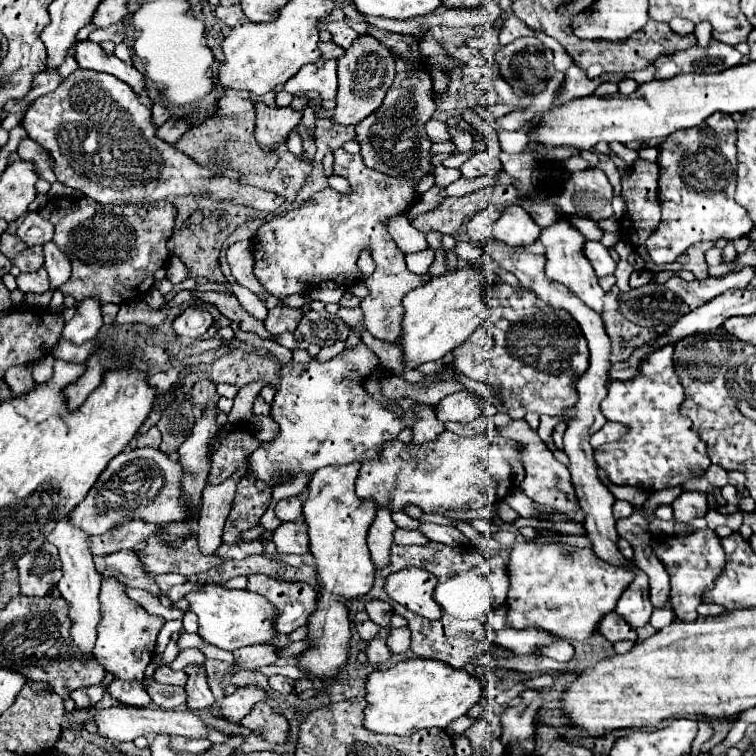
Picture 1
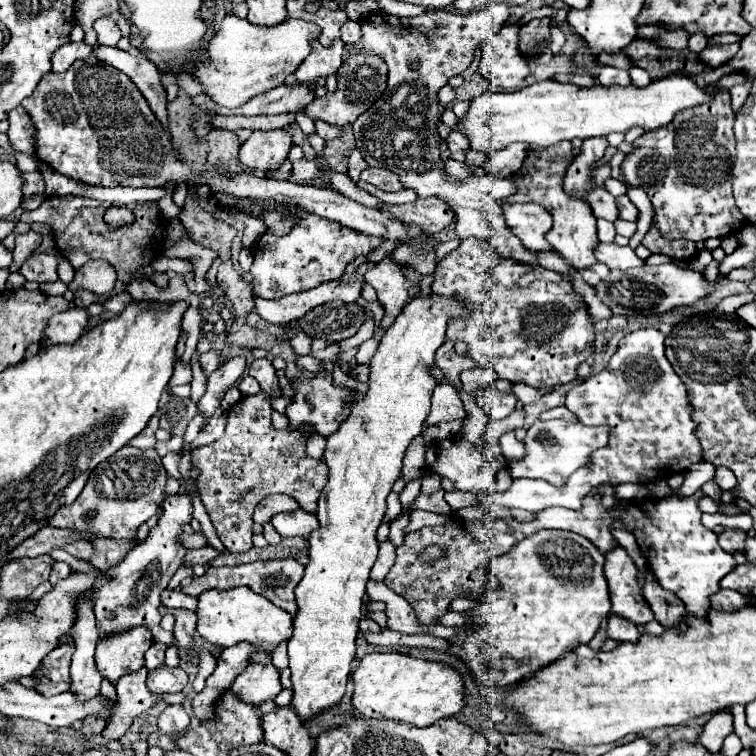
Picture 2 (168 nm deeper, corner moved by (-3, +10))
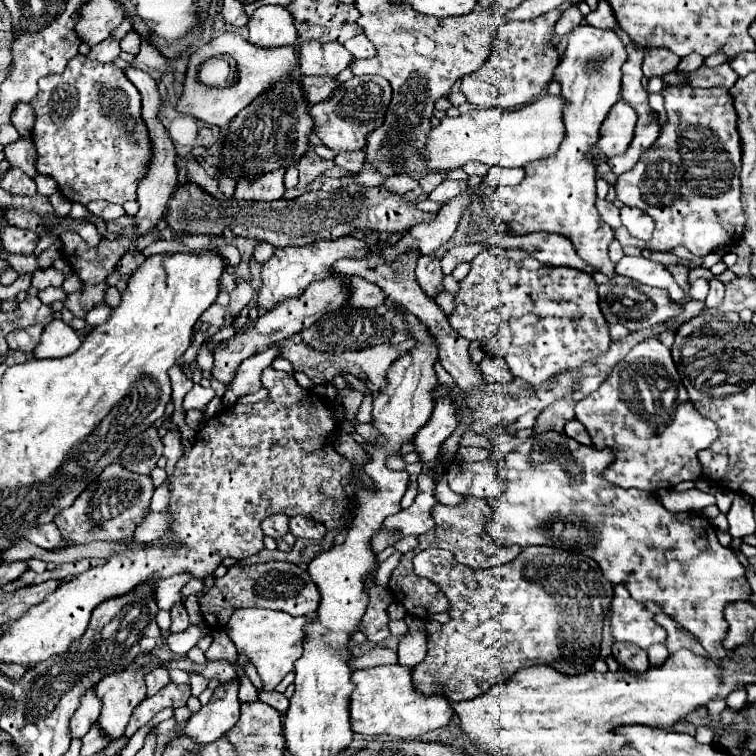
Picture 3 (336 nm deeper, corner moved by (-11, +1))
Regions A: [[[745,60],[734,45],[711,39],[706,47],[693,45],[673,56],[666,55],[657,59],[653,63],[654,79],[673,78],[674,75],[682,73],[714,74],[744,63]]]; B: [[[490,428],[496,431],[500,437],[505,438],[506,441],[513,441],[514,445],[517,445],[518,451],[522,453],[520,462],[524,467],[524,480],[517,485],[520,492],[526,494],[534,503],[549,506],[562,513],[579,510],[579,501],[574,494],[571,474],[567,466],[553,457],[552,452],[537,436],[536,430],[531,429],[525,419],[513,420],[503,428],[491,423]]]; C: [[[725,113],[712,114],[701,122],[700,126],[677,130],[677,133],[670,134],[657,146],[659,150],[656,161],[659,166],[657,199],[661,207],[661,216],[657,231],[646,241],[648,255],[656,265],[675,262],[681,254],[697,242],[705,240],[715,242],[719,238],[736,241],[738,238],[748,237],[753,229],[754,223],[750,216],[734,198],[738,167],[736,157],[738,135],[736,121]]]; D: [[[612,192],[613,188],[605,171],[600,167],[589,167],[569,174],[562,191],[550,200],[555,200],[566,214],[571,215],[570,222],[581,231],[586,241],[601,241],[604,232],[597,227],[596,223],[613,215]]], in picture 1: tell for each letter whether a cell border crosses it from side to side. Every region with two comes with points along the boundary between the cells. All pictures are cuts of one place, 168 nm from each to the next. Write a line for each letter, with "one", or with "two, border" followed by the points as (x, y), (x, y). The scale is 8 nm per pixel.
A: one
B: one
C: one
D: two, border (571, 216), (573, 214), (581, 218), (586, 217), (595, 223)

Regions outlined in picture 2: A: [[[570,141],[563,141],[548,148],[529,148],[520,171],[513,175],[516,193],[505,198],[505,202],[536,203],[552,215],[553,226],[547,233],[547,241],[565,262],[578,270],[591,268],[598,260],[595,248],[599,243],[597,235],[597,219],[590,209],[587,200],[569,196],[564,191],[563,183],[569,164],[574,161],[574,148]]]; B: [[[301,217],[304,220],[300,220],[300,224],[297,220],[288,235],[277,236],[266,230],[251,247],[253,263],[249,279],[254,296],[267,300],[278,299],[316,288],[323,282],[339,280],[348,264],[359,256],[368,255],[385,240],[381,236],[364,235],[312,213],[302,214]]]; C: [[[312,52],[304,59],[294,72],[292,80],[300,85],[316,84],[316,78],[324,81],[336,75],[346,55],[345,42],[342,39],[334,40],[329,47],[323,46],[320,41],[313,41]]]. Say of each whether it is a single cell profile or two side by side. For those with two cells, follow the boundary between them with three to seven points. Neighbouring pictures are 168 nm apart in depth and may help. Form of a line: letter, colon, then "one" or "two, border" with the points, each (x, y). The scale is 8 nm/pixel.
A: one
B: one
C: one

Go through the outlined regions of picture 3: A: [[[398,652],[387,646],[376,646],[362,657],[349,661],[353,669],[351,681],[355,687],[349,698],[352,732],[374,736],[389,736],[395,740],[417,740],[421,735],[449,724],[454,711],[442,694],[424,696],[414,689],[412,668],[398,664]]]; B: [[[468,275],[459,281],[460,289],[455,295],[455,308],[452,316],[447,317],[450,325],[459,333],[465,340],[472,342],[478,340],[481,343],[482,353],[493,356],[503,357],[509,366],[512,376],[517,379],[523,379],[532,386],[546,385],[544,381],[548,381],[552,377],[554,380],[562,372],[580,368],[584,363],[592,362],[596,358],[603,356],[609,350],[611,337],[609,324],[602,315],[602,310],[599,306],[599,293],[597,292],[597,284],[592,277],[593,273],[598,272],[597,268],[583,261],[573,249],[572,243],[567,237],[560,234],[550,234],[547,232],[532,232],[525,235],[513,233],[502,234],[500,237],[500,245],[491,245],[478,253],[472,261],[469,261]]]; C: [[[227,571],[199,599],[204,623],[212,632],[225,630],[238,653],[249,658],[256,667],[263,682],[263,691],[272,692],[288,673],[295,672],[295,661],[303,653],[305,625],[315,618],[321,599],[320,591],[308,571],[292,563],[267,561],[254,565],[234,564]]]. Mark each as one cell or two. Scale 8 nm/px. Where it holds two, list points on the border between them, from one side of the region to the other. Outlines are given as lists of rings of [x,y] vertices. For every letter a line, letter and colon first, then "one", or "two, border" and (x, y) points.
A: two, border (397, 664), (379, 664), (353, 670)
B: two, border (500, 245), (518, 246), (545, 264), (572, 266), (591, 274)
C: two, border (310, 618), (260, 606), (242, 607), (231, 615), (225, 629)

